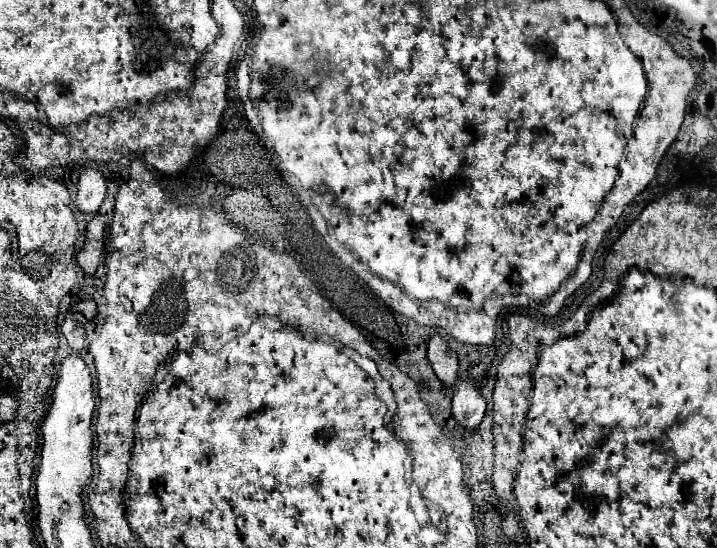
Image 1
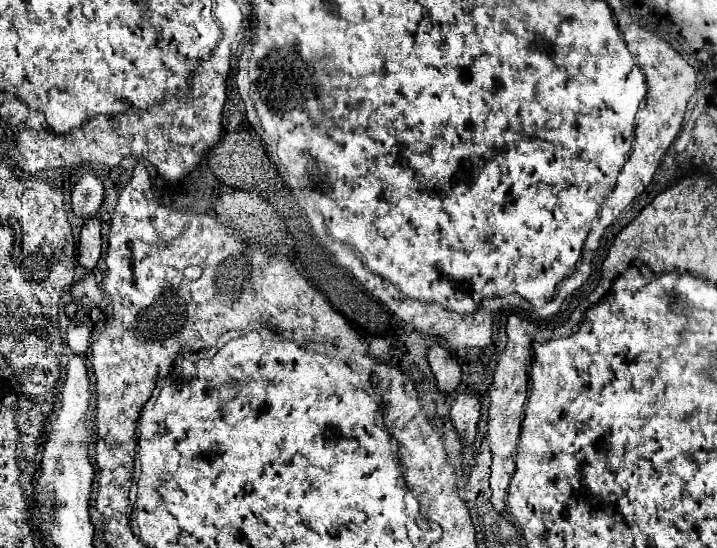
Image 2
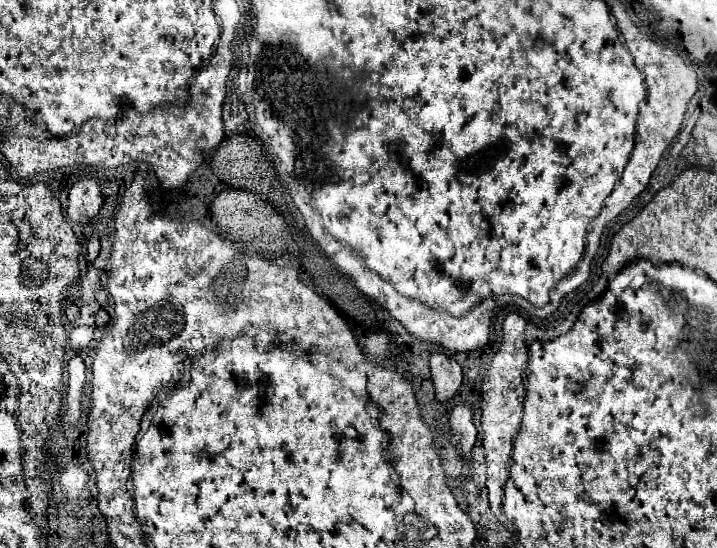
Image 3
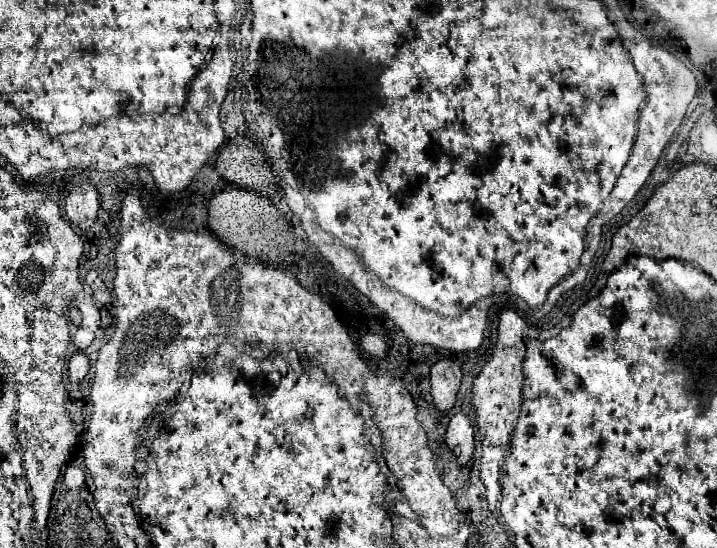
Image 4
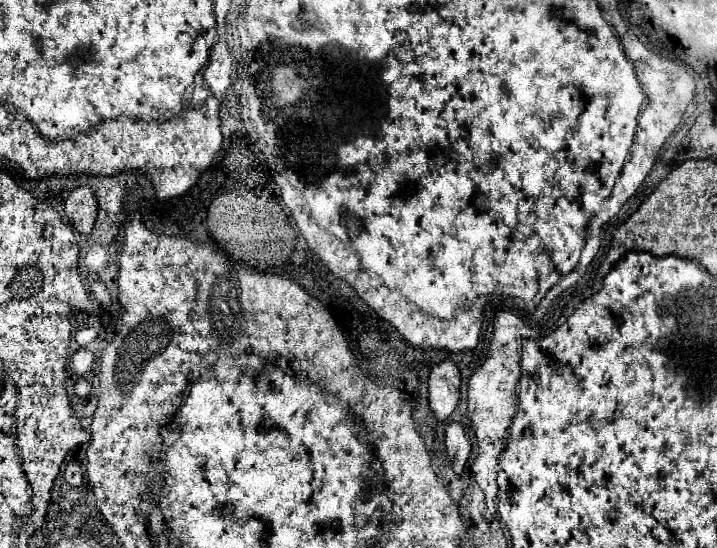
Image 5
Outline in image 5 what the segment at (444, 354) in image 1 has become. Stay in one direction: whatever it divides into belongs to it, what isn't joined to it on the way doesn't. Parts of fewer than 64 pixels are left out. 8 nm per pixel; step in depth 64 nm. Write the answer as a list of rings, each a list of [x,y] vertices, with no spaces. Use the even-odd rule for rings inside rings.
[[[452,360],[432,368],[428,378],[428,404],[440,422],[446,422],[460,400],[460,370]]]

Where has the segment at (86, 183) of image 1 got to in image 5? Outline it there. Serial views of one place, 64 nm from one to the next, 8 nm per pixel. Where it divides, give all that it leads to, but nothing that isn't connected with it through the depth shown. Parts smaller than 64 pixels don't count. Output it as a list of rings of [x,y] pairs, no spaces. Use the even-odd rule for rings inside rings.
[[[88,186],[76,188],[68,198],[64,206],[68,222],[80,232],[80,234],[90,234],[96,214],[98,214],[98,202],[94,198],[94,192]]]

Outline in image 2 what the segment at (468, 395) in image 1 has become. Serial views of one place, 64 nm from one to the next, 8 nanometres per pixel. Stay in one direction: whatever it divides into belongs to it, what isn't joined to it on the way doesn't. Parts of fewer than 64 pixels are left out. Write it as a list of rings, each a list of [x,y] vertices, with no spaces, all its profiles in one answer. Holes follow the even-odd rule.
[[[458,396],[450,410],[450,420],[458,430],[464,446],[470,446],[474,442],[476,424],[480,420],[480,402],[474,396]]]

